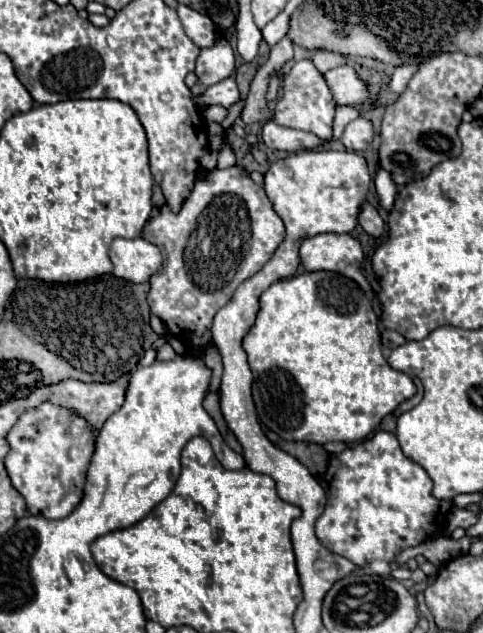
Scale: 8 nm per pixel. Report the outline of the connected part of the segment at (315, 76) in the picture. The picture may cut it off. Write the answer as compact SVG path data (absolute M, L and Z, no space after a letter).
M310 59L296 61L282 81L282 97L276 103L274 121L282 127L310 131L310 133L328 141L332 135L334 109L336 109L336 101L334 101L328 85L326 85L324 75L316 69L316 65Z

